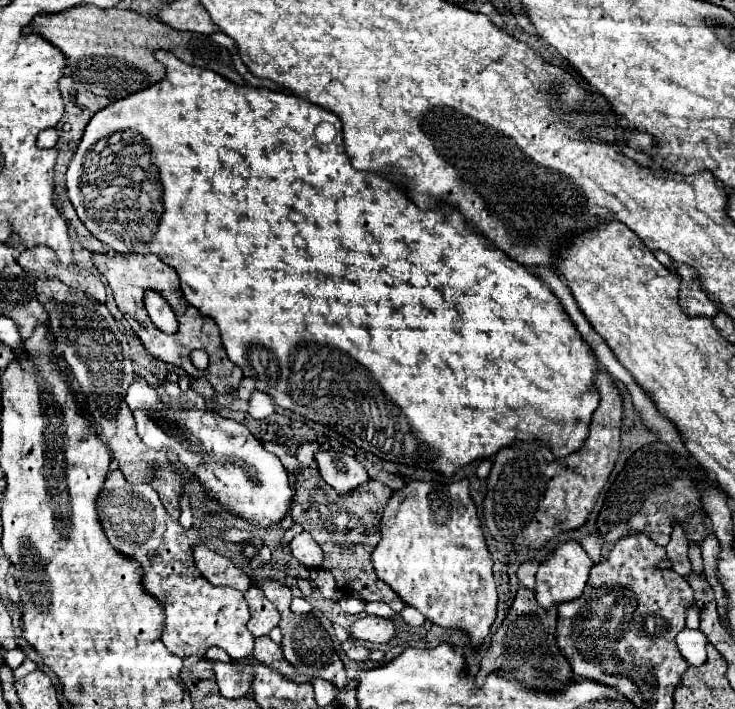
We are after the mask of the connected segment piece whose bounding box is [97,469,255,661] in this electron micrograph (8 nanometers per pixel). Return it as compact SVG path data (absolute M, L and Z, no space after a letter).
M111 469L103 483L101 495L97 497L97 515L111 547L121 551L125 557L135 559L141 565L145 591L153 595L157 601L161 601L167 615L163 641L169 651L175 651L177 657L189 657L189 655L203 657L209 647L219 647L227 651L229 657L235 661L251 655L255 635L247 629L251 613L243 593L231 593L229 587L215 587L199 573L199 569L193 563L193 547L201 543L197 537L197 529L193 527L189 531L183 531L179 521L169 519L169 513L161 505L157 491L153 491L149 485L129 485L129 481L123 479L119 469Z

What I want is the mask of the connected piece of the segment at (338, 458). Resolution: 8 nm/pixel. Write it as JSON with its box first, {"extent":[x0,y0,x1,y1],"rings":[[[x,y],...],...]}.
{"extent":[315,451,369,493],"rings":[[[319,451],[315,455],[315,461],[319,465],[323,481],[331,485],[337,493],[349,493],[369,481],[365,467],[345,453]]]}

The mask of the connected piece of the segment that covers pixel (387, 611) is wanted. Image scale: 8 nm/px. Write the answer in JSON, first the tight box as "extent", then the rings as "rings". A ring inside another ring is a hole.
{"extent":[365,603,397,621],"rings":[[[365,603],[365,613],[377,615],[377,617],[383,617],[383,619],[389,619],[389,621],[393,621],[397,617],[397,613],[385,603]]]}

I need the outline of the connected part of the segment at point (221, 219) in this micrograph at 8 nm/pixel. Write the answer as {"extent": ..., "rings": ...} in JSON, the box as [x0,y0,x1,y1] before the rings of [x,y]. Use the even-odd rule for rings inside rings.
{"extent":[67,51,599,477],"rings":[[[155,51],[155,57],[157,61],[165,63],[167,67],[167,77],[145,89],[145,91],[139,91],[139,93],[133,93],[121,101],[115,101],[111,103],[109,107],[105,107],[103,111],[99,111],[97,115],[93,115],[93,119],[89,121],[89,125],[85,127],[85,135],[69,163],[69,169],[67,169],[67,191],[69,191],[69,201],[73,203],[79,219],[85,223],[85,227],[103,243],[107,243],[111,249],[115,249],[117,253],[155,253],[157,257],[161,257],[167,265],[171,265],[179,279],[181,279],[181,289],[183,289],[183,297],[187,299],[189,305],[193,305],[195,309],[201,311],[201,315],[205,317],[211,317],[221,335],[223,335],[223,345],[227,349],[227,355],[229,359],[239,365],[243,369],[243,375],[253,379],[255,381],[255,387],[263,393],[267,393],[279,407],[291,411],[291,413],[297,413],[305,419],[311,419],[315,423],[321,423],[325,427],[331,427],[331,429],[337,429],[339,435],[343,435],[347,441],[351,441],[355,447],[375,455],[375,457],[381,457],[385,461],[393,461],[393,463],[401,463],[401,465],[409,465],[409,467],[419,467],[419,469],[431,469],[431,471],[437,471],[439,475],[443,477],[451,477],[455,475],[455,471],[471,461],[477,461],[477,459],[489,459],[493,457],[495,453],[499,453],[503,447],[511,447],[515,441],[525,441],[525,443],[533,443],[533,441],[545,441],[543,445],[549,447],[553,451],[555,457],[567,457],[571,455],[573,451],[579,451],[587,439],[587,433],[589,433],[589,423],[591,423],[591,415],[593,411],[597,409],[599,405],[599,399],[581,399],[581,395],[589,393],[595,385],[595,375],[599,371],[599,361],[597,357],[593,355],[593,351],[587,347],[587,343],[583,341],[583,337],[579,335],[579,331],[575,329],[571,317],[567,315],[567,311],[563,309],[561,301],[553,295],[553,291],[539,279],[535,277],[533,273],[529,273],[523,265],[519,265],[517,261],[513,261],[511,257],[507,257],[505,253],[501,253],[499,249],[495,249],[493,243],[489,243],[489,239],[485,235],[481,235],[479,231],[475,231],[473,227],[469,227],[467,219],[455,211],[455,209],[445,204],[440,206],[439,211],[423,210],[419,209],[417,205],[413,205],[405,193],[395,185],[391,183],[387,177],[377,177],[375,173],[363,173],[363,171],[357,171],[351,167],[349,163],[349,157],[345,153],[345,147],[343,147],[343,133],[341,133],[341,121],[337,115],[329,113],[327,109],[323,107],[317,107],[301,97],[295,97],[291,93],[281,93],[281,91],[269,91],[269,89],[255,89],[255,87],[239,87],[227,79],[223,79],[221,75],[209,71],[209,69],[195,69],[195,67],[189,67],[185,65],[183,61],[179,61],[171,51]]]}

